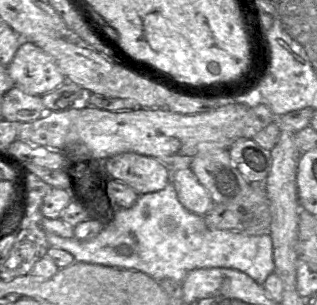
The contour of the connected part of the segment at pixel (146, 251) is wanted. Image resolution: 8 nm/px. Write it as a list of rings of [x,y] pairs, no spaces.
[[[171,182],[162,190],[139,195],[135,204],[130,208],[114,207],[102,231],[89,241],[80,241],[74,238],[74,227],[60,218],[43,217],[40,226],[46,233],[49,246],[69,252],[73,255],[75,262],[140,271],[156,281],[170,279],[182,283],[187,274],[195,269],[228,268],[241,271],[258,284],[263,285],[268,276],[275,271],[273,243],[270,234],[250,235],[240,231],[209,229],[204,216],[188,211],[180,203]]]

